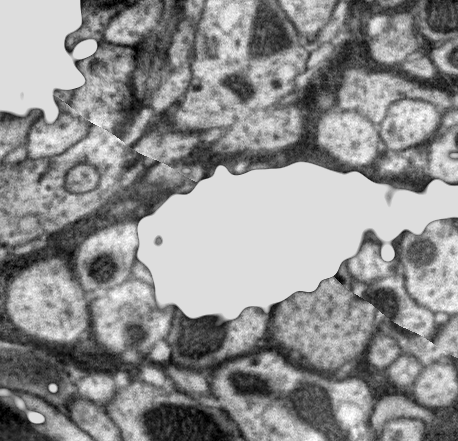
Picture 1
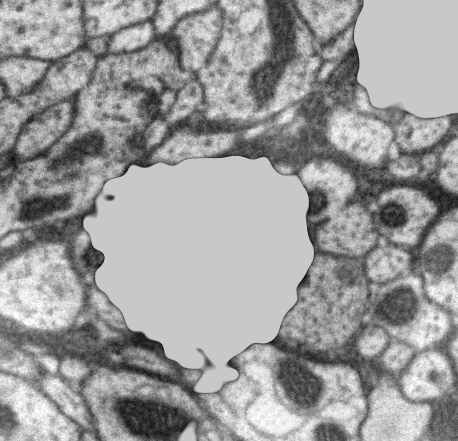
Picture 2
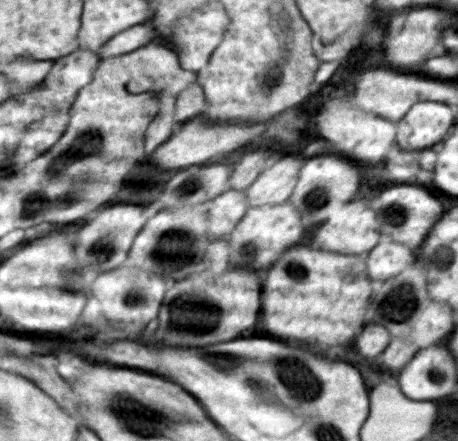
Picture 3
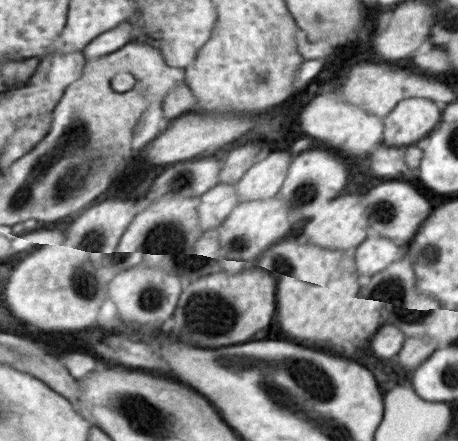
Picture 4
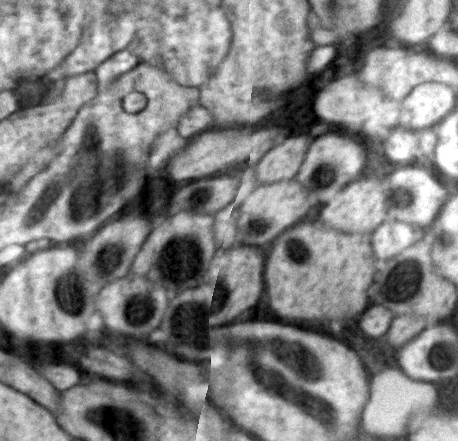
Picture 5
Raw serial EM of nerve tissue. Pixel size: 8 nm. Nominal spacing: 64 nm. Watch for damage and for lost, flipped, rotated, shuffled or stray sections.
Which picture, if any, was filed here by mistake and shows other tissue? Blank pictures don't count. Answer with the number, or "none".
none

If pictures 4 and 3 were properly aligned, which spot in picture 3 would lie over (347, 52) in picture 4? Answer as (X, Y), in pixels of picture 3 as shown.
(361, 55)

